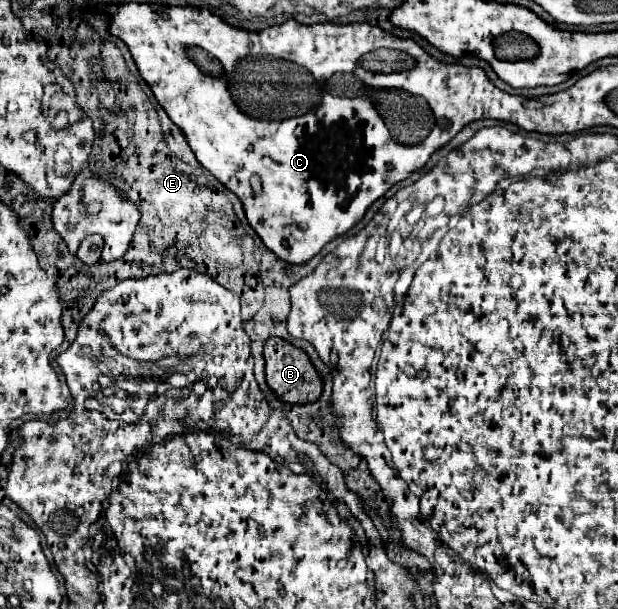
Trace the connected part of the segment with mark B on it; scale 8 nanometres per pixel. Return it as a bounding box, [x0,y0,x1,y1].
[265,337,323,405]

